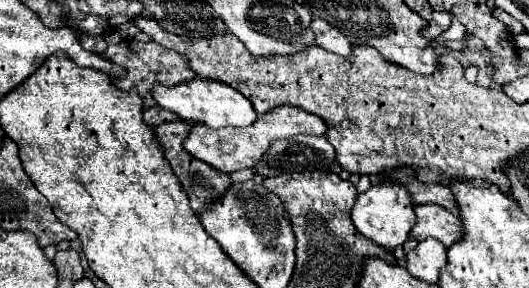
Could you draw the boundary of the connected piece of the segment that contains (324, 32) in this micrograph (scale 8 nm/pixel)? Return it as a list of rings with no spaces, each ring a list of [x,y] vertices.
[[[317,17],[311,21],[311,29],[315,29],[315,41],[319,47],[323,47],[331,53],[337,53],[341,57],[351,55],[353,45],[349,43],[349,39],[339,29],[335,29],[333,25],[327,25],[327,21]]]

